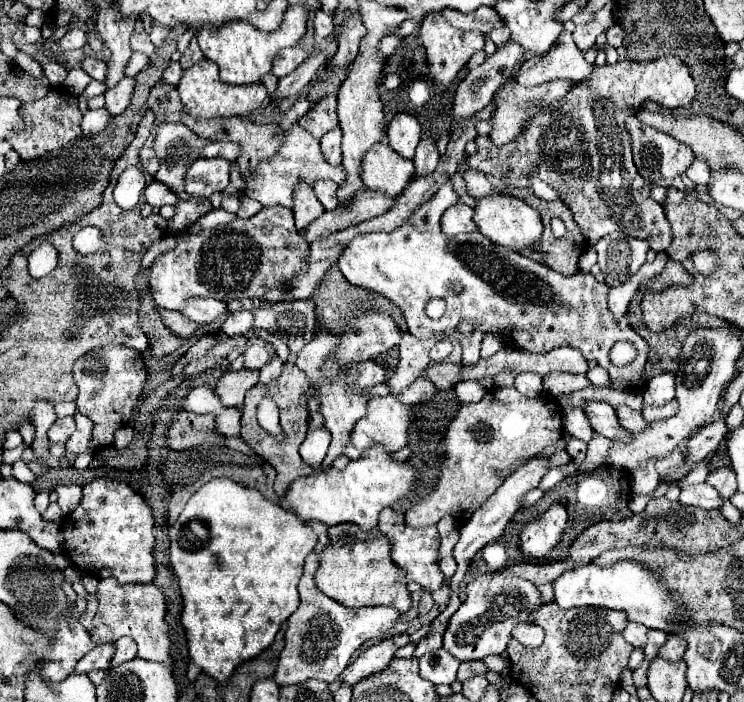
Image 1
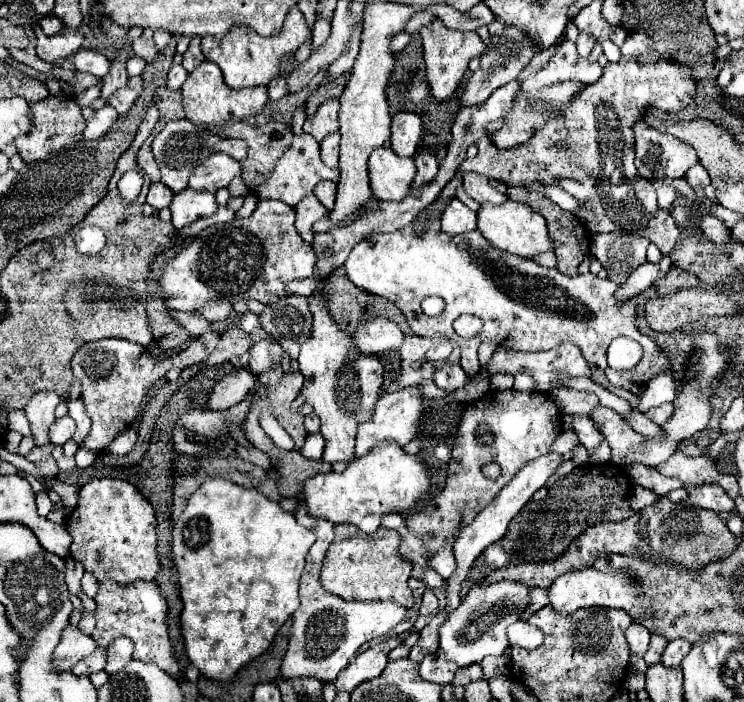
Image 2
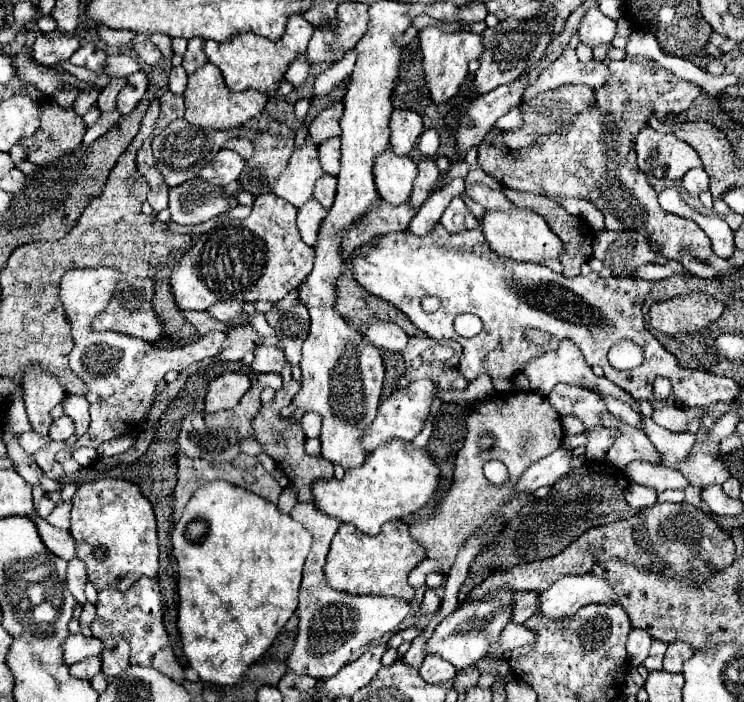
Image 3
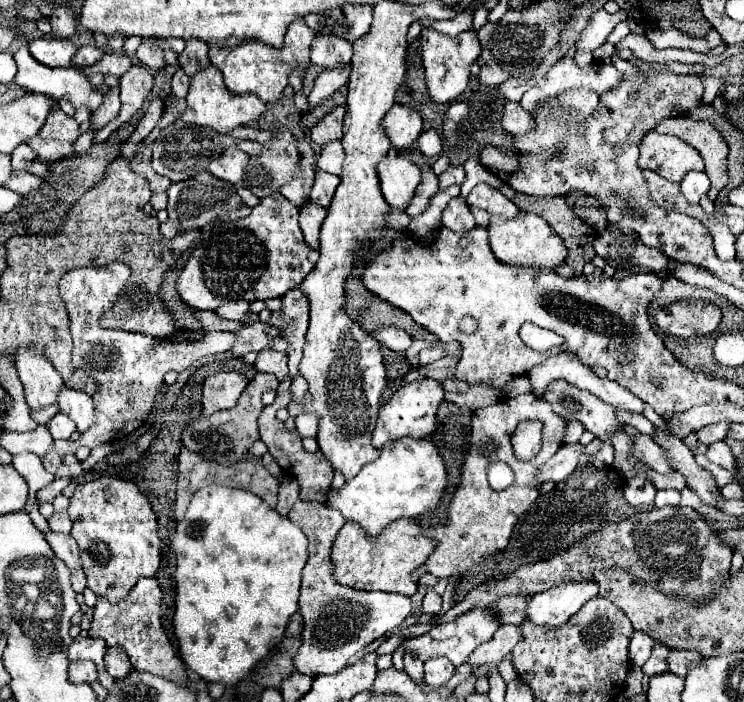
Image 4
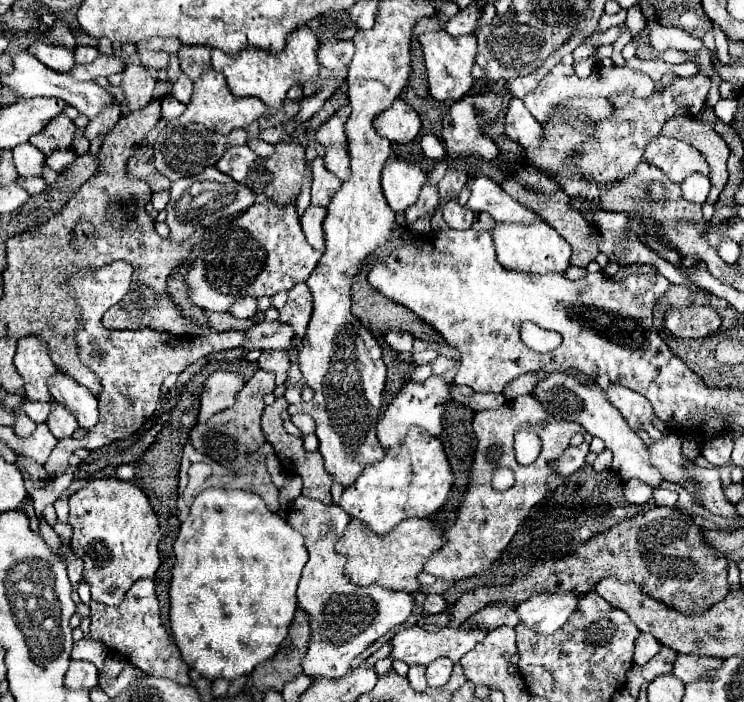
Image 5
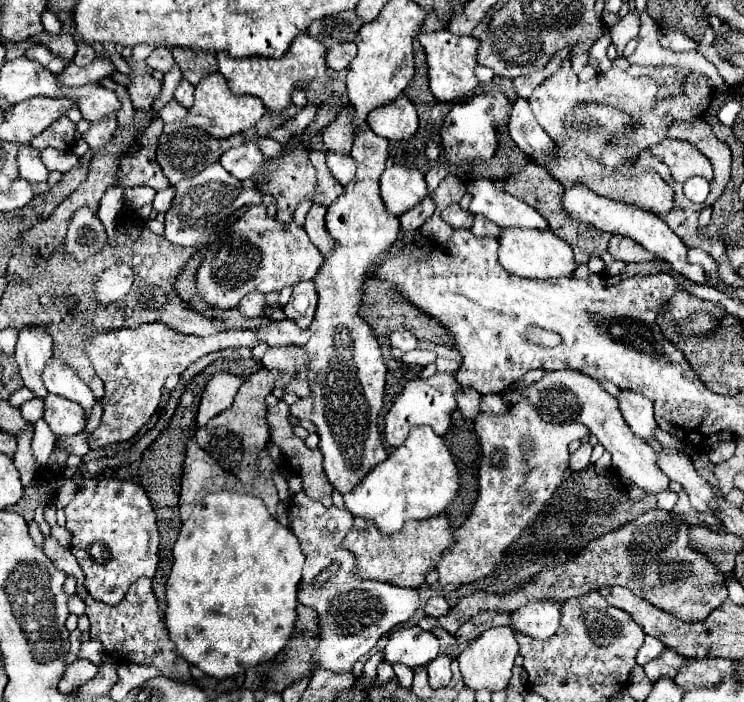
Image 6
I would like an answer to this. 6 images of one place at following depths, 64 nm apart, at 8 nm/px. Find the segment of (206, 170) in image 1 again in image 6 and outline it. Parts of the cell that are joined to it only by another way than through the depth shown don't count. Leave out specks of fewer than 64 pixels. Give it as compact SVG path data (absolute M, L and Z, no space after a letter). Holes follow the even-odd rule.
M244 142L238 148L230 148L220 158L222 168L238 180L246 180L252 174L256 174L264 162L266 158L262 156L262 152L256 148L254 142Z

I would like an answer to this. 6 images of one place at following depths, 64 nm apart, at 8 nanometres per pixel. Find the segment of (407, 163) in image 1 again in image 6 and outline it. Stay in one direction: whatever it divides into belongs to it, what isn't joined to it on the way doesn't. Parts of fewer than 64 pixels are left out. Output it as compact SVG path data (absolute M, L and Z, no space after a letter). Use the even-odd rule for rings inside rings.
M394 164L380 176L380 192L388 212L394 216L402 216L428 194L428 188L420 170Z

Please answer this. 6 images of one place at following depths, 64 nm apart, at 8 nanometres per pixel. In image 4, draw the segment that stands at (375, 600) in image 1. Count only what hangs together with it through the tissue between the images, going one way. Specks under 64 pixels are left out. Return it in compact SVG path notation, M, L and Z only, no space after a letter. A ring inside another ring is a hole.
M400 518L388 524L380 536L368 536L356 522L346 522L332 546L332 574L338 584L354 590L380 590L412 596L416 594L416 584L410 574L426 562L434 546L436 544L428 540L420 532L420 526L410 518Z

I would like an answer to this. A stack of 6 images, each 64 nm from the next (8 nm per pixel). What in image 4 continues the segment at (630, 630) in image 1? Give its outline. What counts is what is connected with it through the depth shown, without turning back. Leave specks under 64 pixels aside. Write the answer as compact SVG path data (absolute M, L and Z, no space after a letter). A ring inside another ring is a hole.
M634 632L632 638L630 638L630 648L628 648L628 654L630 654L632 664L642 666L648 660L648 656L650 656L652 646L654 646L654 640L648 634Z

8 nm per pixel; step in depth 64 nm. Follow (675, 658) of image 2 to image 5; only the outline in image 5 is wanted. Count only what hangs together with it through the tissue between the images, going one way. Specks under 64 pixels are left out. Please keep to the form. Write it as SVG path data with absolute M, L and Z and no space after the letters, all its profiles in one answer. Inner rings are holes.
M678 654L674 660L674 674L684 684L696 680L696 676L702 676L704 672L710 672L712 668L720 666L718 658L710 656L698 656L698 654Z

